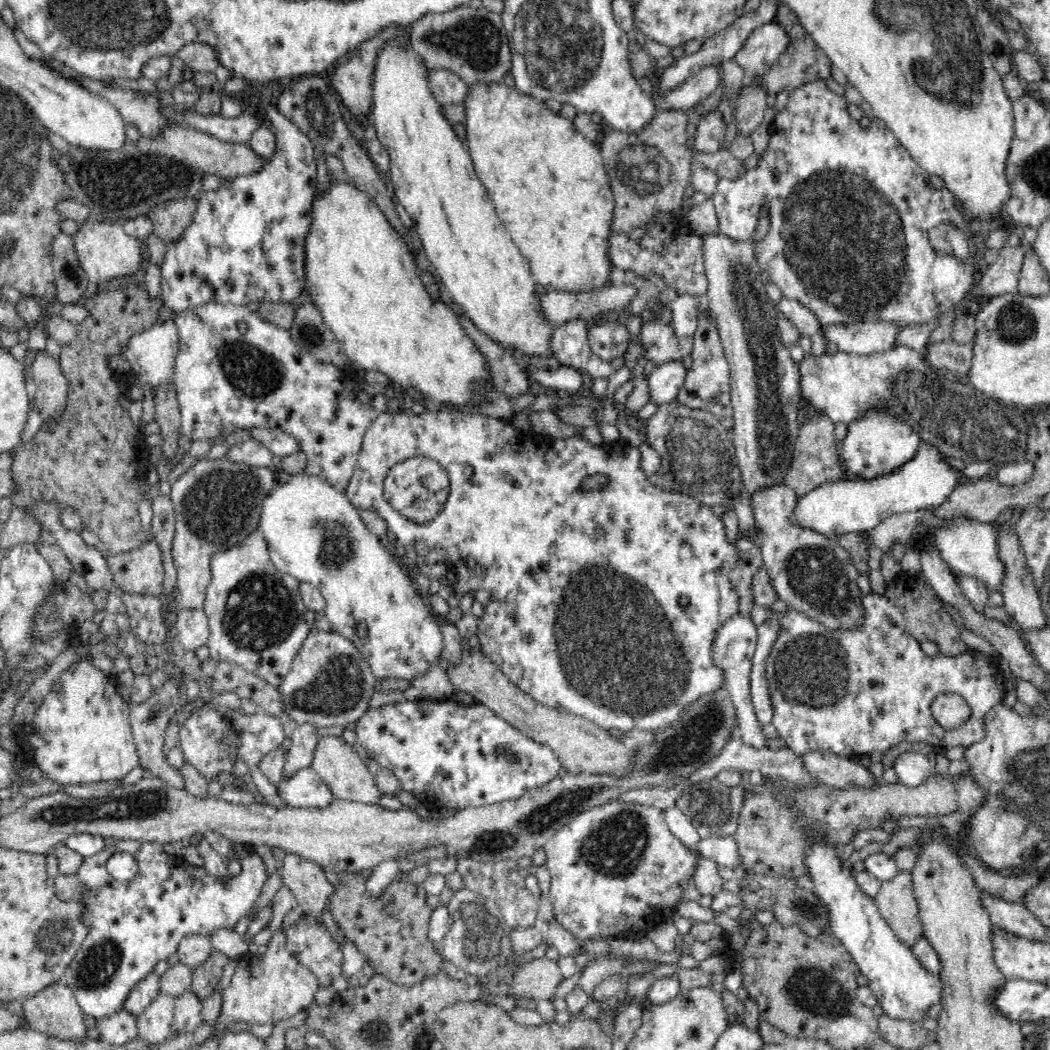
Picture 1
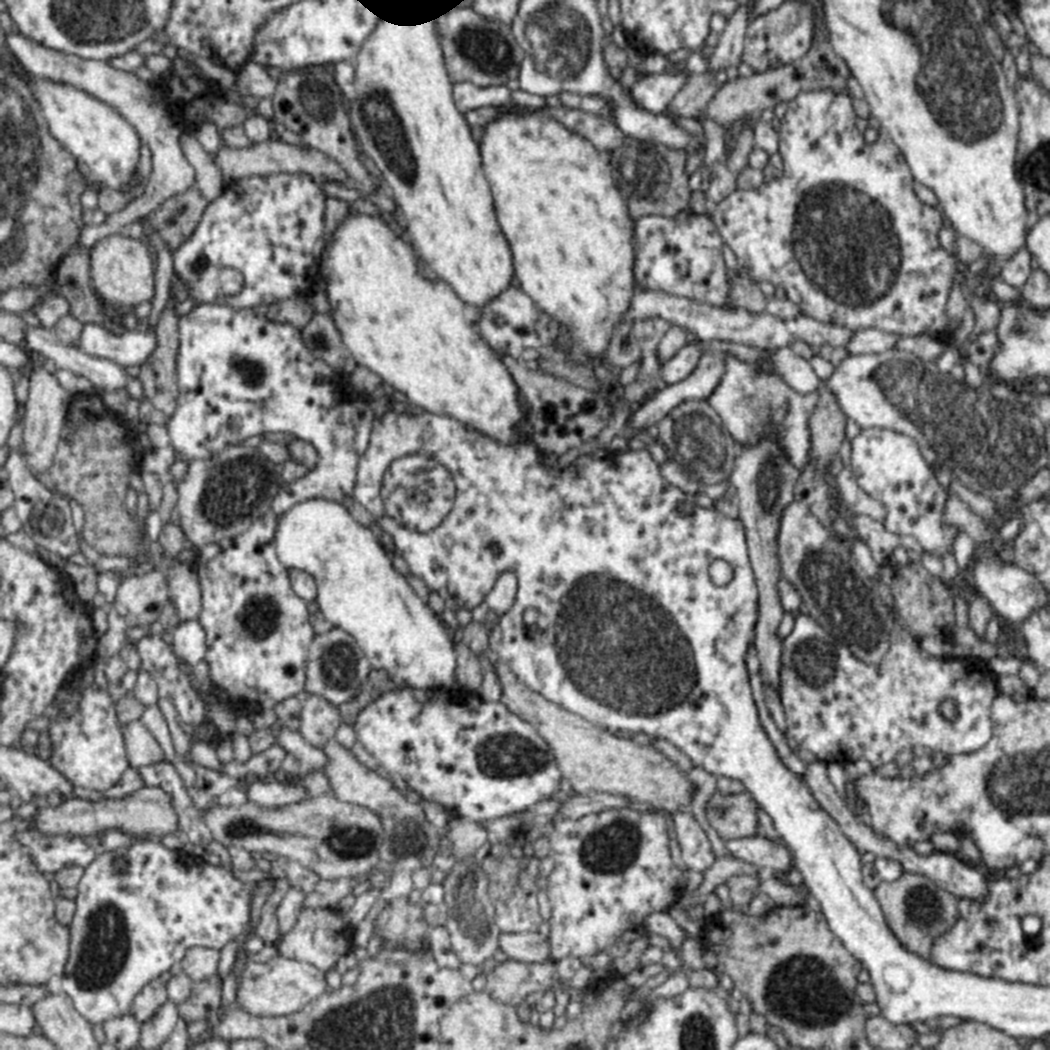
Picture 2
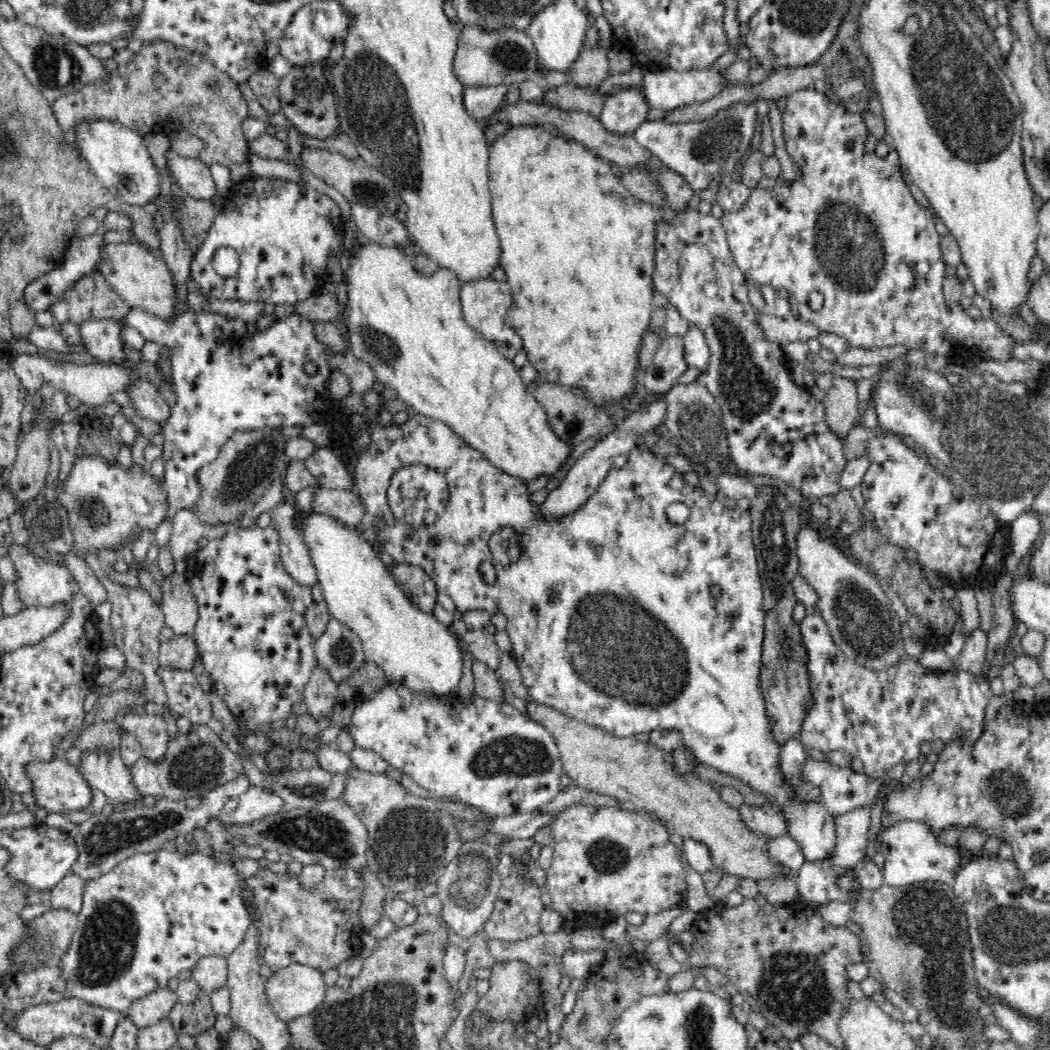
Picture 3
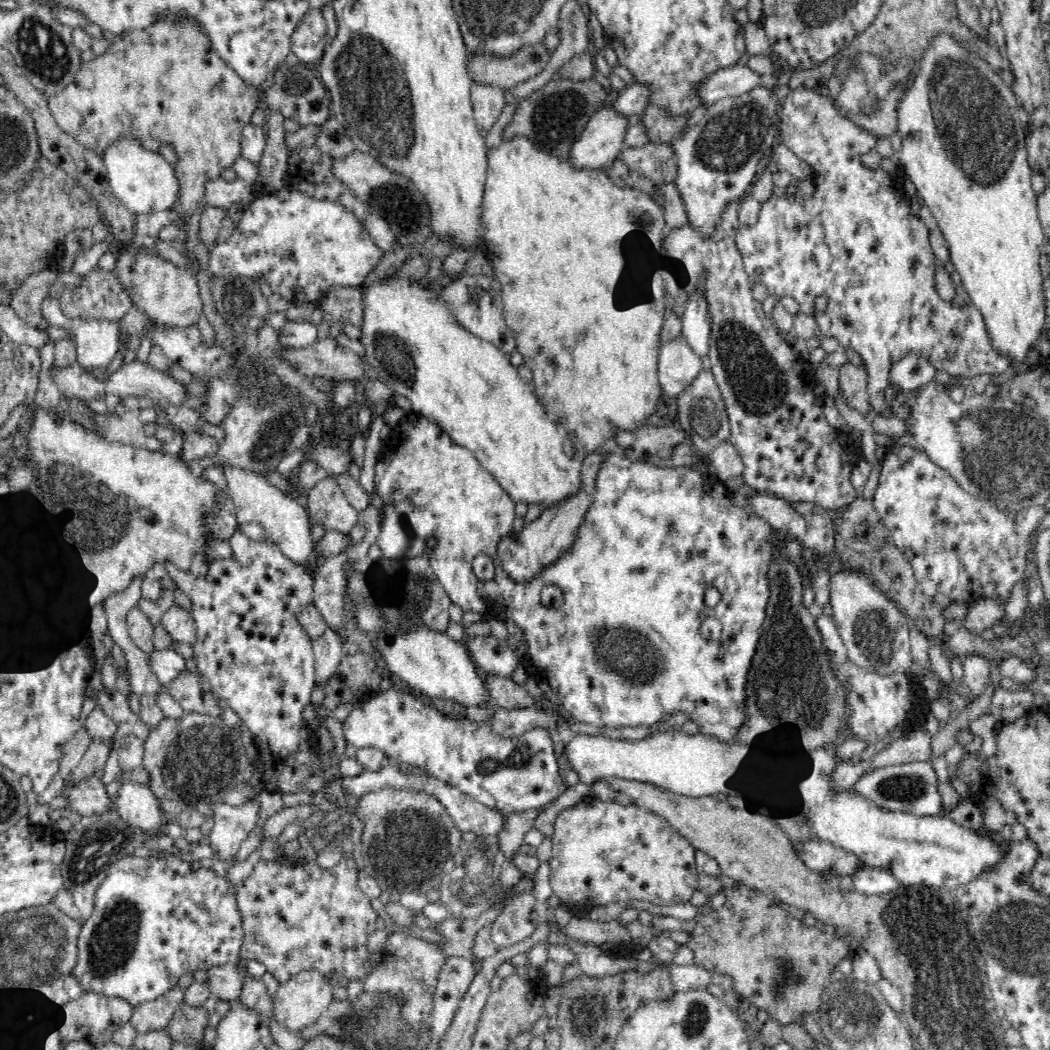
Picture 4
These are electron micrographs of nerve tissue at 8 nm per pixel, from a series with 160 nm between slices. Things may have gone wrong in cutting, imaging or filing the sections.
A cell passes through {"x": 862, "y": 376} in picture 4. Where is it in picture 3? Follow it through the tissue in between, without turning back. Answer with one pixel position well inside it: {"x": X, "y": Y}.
{"x": 840, "y": 406}

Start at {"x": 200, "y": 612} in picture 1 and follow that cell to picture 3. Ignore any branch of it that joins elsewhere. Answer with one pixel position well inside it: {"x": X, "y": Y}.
{"x": 180, "y": 653}

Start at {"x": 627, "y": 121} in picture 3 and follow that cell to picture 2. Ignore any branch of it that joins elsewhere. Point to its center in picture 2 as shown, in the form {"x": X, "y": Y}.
{"x": 654, "y": 93}

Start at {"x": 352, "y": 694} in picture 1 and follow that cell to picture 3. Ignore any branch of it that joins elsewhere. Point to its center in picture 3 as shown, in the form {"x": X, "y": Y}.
{"x": 339, "y": 651}

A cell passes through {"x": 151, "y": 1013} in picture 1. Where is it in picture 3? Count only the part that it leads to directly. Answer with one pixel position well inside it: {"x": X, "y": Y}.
{"x": 162, "y": 1036}

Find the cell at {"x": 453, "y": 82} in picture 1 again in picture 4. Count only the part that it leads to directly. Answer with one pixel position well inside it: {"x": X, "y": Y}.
{"x": 488, "y": 101}

